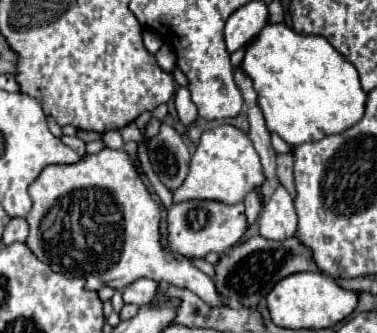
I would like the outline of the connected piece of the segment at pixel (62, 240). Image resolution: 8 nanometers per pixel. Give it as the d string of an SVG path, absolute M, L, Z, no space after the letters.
M104 148L98 154L84 156L78 164L46 166L42 174L28 186L28 194L32 198L32 210L26 216L30 226L26 246L54 272L60 272L68 278L84 278L84 288L88 290L100 290L104 286L122 290L140 278L150 278L156 282L168 282L178 288L186 288L212 308L226 306L226 300L216 292L212 278L200 272L184 256L166 254L166 250L160 246L160 206L152 200L144 180L124 150Z

